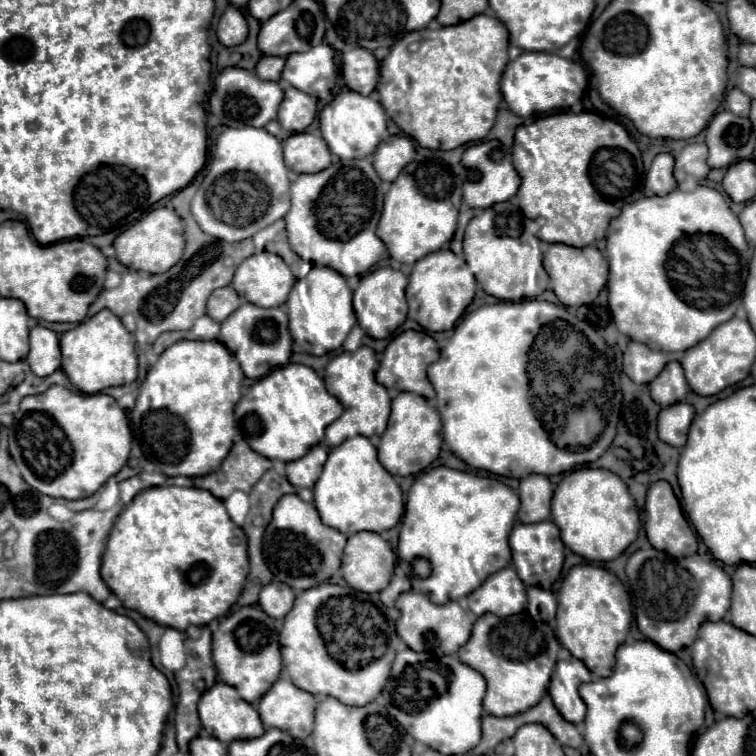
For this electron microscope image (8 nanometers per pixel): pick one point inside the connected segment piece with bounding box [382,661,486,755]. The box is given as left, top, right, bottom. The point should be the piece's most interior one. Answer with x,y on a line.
450,723

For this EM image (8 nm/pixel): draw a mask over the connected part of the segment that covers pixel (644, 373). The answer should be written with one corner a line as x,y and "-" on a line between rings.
630,341
624,351
624,373
634,383
650,383
672,357
664,351
650,349
644,343

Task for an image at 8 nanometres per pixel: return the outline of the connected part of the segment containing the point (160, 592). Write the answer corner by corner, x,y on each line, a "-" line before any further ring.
176,485
144,489
124,507
110,531
102,557
102,579
124,607
142,613
158,625
178,631
186,631
190,625
208,625
212,619
226,615
238,601
248,575
246,543
234,543
234,529
236,523
228,519
224,503
210,491

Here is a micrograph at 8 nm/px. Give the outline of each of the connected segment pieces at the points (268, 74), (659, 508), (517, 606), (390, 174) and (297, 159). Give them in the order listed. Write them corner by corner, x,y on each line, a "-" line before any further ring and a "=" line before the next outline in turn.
262,55
258,65
256,65
256,75
260,79
266,79
266,81
278,81
280,75
282,75
284,63
286,63
286,59
272,57
272,55
=
656,481
652,483
648,489
648,497
646,497
646,521
644,521
644,529
648,535
648,541
652,543
654,549
670,553
672,557
686,557
690,553
696,551
698,543
696,543
696,535
690,527
690,523
686,521
682,509
678,507
678,499
670,487
668,481
=
504,567
468,595
468,605
476,617
484,613
508,617
525,610
526,586
516,575
514,567
=
392,135
382,141
374,153
374,167
382,181
394,181
396,175
414,159
414,143
404,135
=
294,133
284,141
284,163
294,173
316,173
332,163
332,153
322,137

